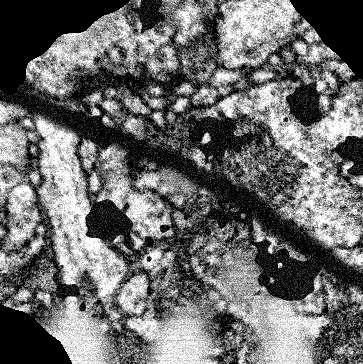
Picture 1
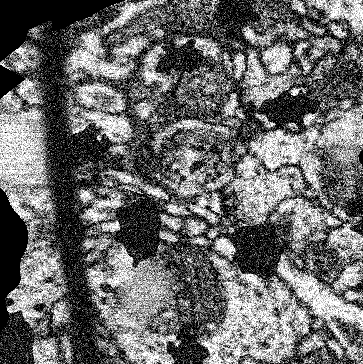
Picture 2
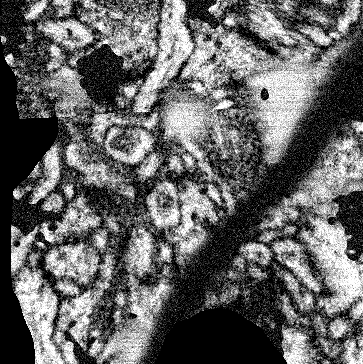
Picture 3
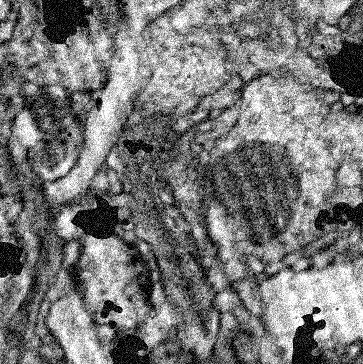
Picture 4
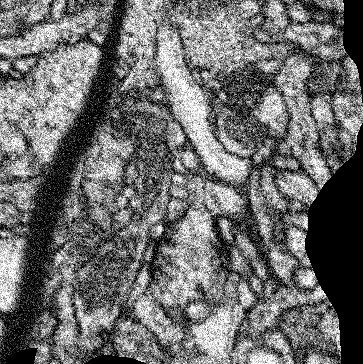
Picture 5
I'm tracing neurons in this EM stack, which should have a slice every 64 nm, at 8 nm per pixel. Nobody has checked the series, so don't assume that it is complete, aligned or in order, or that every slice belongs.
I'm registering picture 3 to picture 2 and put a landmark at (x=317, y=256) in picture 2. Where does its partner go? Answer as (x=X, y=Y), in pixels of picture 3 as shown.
(x=271, y=45)

